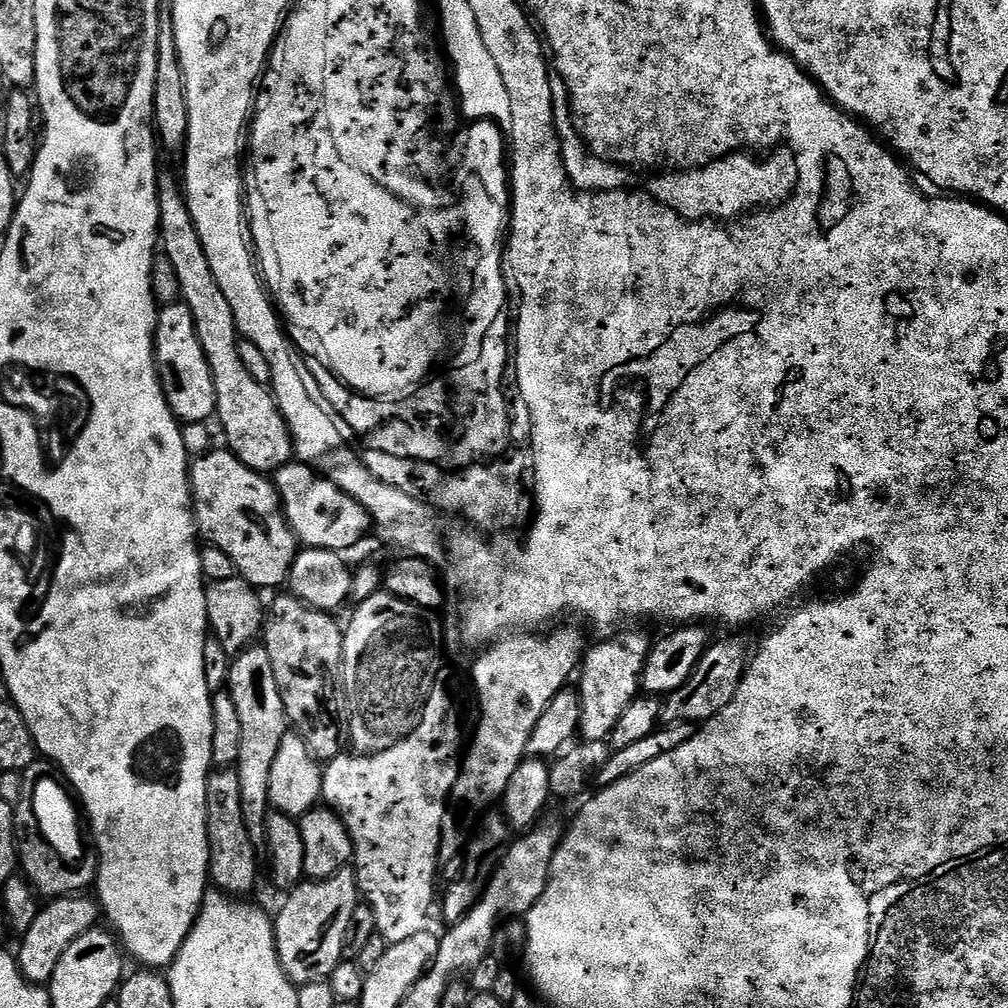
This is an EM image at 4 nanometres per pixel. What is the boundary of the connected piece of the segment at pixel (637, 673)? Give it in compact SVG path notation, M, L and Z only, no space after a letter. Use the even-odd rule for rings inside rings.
M624 630L621 636L616 636L613 640L608 640L605 644L600 644L597 648L589 647L587 649L586 655L582 660L582 667L578 672L578 680L580 676L580 685L578 685L578 691L580 693L580 701L582 702L582 718L580 719L580 731L579 735L583 737L584 740L608 740L612 735L614 726L618 726L618 722L622 718L622 714L626 714L628 707L636 701L637 696L641 695L642 692L642 681L644 679L644 663L648 658L648 653L650 651L650 639L644 632L628 632L632 630Z

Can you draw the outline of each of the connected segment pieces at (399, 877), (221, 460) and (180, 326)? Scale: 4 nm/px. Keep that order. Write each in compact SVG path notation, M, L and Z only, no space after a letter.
M437 683L432 696L426 702L424 713L420 719L419 726L411 732L402 742L390 746L390 750L375 752L372 756L363 754L341 754L335 756L333 760L327 761L323 765L324 781L322 782L322 800L327 807L339 816L340 821L348 828L348 833L352 839L352 858L354 861L354 871L356 873L356 884L360 888L360 895L363 903L372 907L372 913L376 919L376 930L382 938L389 944L397 944L406 938L411 938L413 934L425 931L429 927L428 915L432 912L432 903L437 903L436 880L438 881L438 861L440 860L440 839L442 838L442 822L444 815L448 812L452 787L456 784L456 779L460 773L461 756L466 748L466 741L474 728L474 721L478 716L478 708L475 703L468 701L468 696L456 684Z
M209 450L205 456L195 457L190 464L192 510L196 514L199 535L211 547L226 550L230 562L234 562L239 579L245 580L253 588L263 590L283 585L292 563L296 561L298 541L292 527L288 525L288 519L284 517L284 505L280 502L280 495L276 493L276 485L267 475L246 467L233 452L216 451Z
M183 302L159 309L156 318L156 372L177 420L184 424L203 424L215 417L216 395L210 362L206 362L202 342L198 342L194 330L194 318Z

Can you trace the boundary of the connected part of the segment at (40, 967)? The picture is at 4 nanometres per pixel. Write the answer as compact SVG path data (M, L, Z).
M73 894L52 898L41 907L38 918L34 918L34 926L22 934L24 945L18 951L18 963L22 974L32 984L47 985L52 979L58 962L62 962L62 954L70 950L70 942L74 938L82 938L91 928L97 927L102 920L102 909L95 899Z

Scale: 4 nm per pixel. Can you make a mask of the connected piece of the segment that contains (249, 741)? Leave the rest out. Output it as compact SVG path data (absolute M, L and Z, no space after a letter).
M249 646L231 661L226 691L234 698L238 718L242 721L242 746L238 749L234 770L242 786L242 814L246 818L246 830L252 840L264 842L266 818L270 811L270 769L278 754L278 745L289 732L290 725L278 678L274 678L274 666L270 666L270 654L263 646Z

